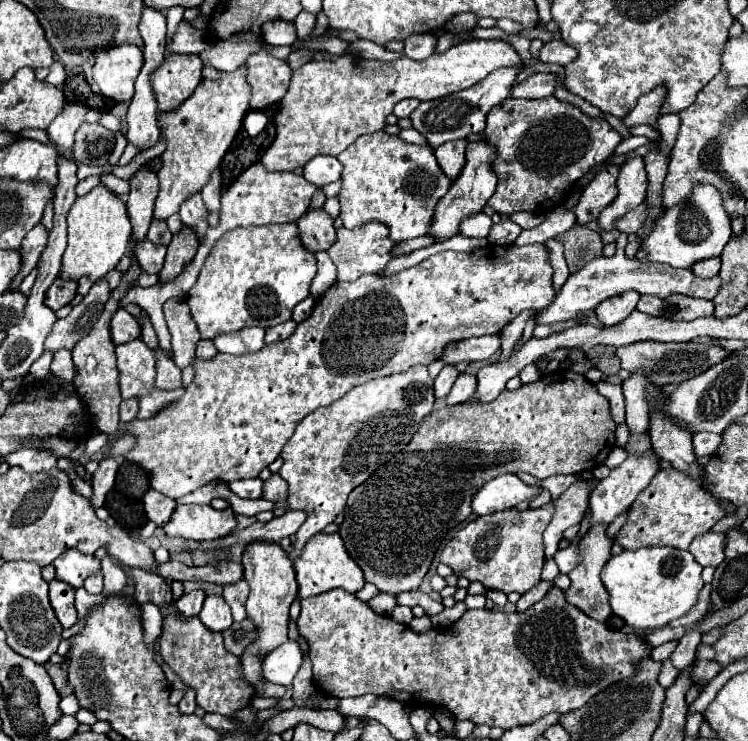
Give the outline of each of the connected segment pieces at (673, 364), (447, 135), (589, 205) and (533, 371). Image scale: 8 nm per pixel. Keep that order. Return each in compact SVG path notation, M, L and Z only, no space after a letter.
M635 342L629 346L619 348L619 360L623 370L639 370L643 368L645 374L649 376L651 384L681 384L683 380L691 376L703 374L703 370L719 364L719 360L725 360L729 352L721 346L707 346L707 344L697 344L697 342L685 342L685 344L665 344L665 342Z
M499 68L499 70L491 72L483 82L479 82L463 92L455 92L455 94L451 94L447 98L439 98L439 100L421 102L415 108L415 112L411 112L411 116L409 116L413 122L413 128L425 136L425 140L431 148L439 148L441 144L445 144L449 140L465 138L471 132L482 135L489 110L493 106L501 104L501 100L505 100L509 96L511 84L517 78L517 74L519 74L519 70L515 70L515 68Z
M611 164L611 166L603 168L601 172L597 172L597 176L589 182L589 186L581 192L579 202L573 208L579 224L587 224L591 220L597 220L601 210L615 200L617 174L619 174L619 166Z
M529 364L529 366L525 366L525 368L523 368L523 372L519 372L519 378L521 378L521 382L523 382L523 384L539 380L539 378L541 378L541 374L539 374L539 370L537 370L537 364Z

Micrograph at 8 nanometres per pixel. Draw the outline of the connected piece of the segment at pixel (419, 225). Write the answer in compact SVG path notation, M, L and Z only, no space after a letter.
M379 130L375 134L359 136L337 158L343 164L343 188L339 200L345 228L377 220L389 228L389 236L395 242L405 242L429 232L435 204L451 186L429 146L407 144L399 136Z

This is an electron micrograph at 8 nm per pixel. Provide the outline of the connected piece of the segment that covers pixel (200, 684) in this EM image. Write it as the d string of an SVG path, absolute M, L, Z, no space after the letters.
M173 604L167 606L165 630L161 636L161 656L175 674L197 692L197 704L205 712L217 712L223 716L235 716L241 708L247 706L253 690L247 690L247 682L243 680L241 662L223 646L221 632L211 632L203 622L195 616L189 620L179 620Z

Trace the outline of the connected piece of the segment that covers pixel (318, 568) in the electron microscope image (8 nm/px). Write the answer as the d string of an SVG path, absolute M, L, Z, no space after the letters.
M315 534L303 548L303 552L293 560L293 568L297 574L297 584L299 584L299 598L309 598L309 596L317 596L321 592L333 590L333 588L343 588L347 592L357 592L363 588L365 578L363 572L359 570L359 566L351 560L351 556L347 554L343 540L339 538L339 534Z

